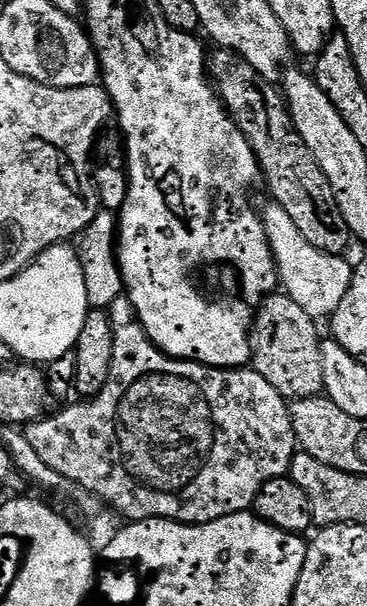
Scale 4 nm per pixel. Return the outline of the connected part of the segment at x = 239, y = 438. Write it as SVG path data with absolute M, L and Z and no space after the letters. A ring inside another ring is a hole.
M121 295L115 298L115 302L111 302L108 308L111 326L113 327L113 341L115 342L115 350L111 354L111 374L107 378L107 382L103 386L103 390L99 395L86 399L81 404L73 404L70 408L65 408L62 412L46 415L40 420L34 420L32 424L24 429L27 442L31 442L31 446L35 446L35 454L39 454L39 458L43 458L43 462L51 470L55 470L59 474L63 474L63 478L72 480L74 485L80 486L86 491L90 491L93 495L99 497L106 505L110 504L110 509L118 517L123 518L123 510L120 508L129 508L133 504L133 490L127 490L127 480L129 484L133 484L135 488L145 488L149 492L157 492L161 490L161 494L167 494L167 498L161 498L163 510L161 518L164 520L178 520L181 524L206 524L212 520L218 520L224 516L230 516L236 512L250 511L255 502L255 498L259 494L259 490L263 490L263 486L269 480L288 477L289 467L293 461L293 457L299 451L299 445L295 438L295 430L291 426L291 414L289 413L289 404L284 396L280 396L275 390L275 386L271 386L271 382L267 382L267 378L263 378L263 374L253 371L252 367L244 368L209 368L206 364L196 364L190 360L176 360L174 356L168 356L165 352L160 352L151 342L151 338L147 338L147 334L143 330L143 326L137 321L135 310L131 306L128 296ZM117 462L125 464L125 470L121 470L117 466Z

